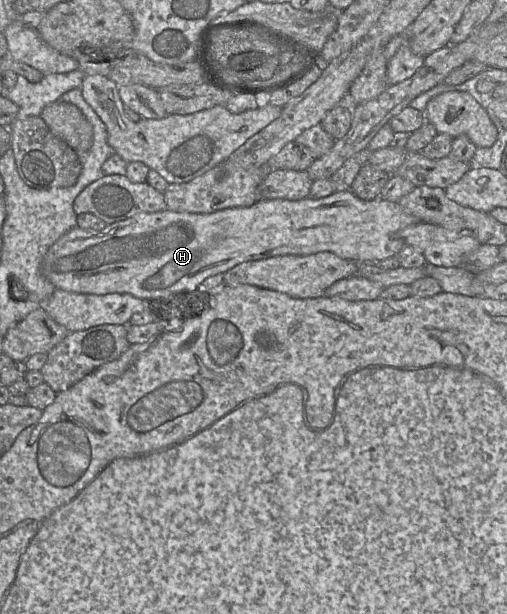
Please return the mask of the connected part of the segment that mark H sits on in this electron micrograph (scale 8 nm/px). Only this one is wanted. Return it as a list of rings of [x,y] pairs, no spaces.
[[[350,189],[331,195],[301,200],[261,199],[250,207],[237,207],[213,213],[176,212],[169,209],[138,213],[107,225],[100,231],[74,227],[48,250],[42,273],[57,289],[73,293],[104,295],[127,293],[152,300],[178,292],[193,292],[210,276],[224,274],[234,266],[283,255],[307,256],[331,252],[340,258],[360,263],[378,263],[397,255],[405,246],[400,231],[420,222],[405,212],[399,203],[379,197],[371,201],[358,198]]]

